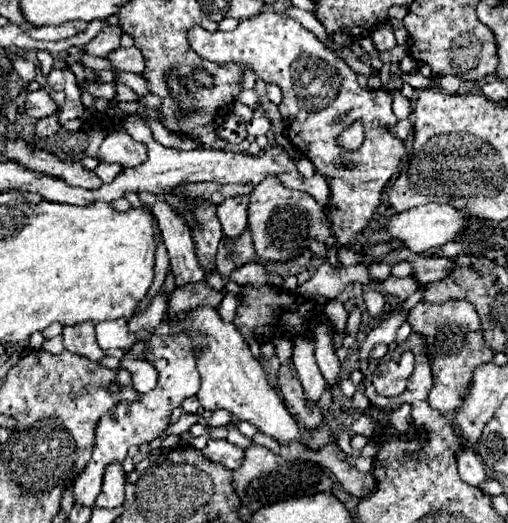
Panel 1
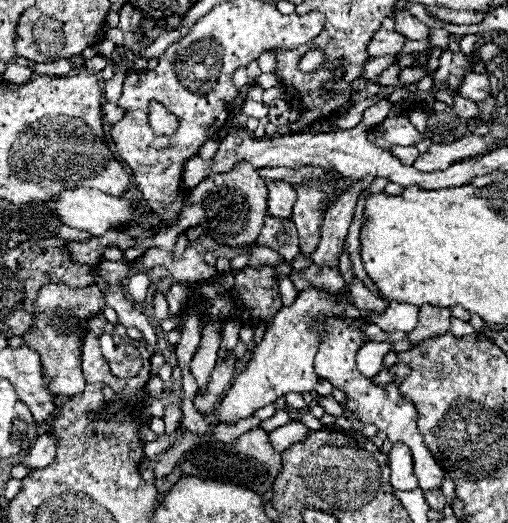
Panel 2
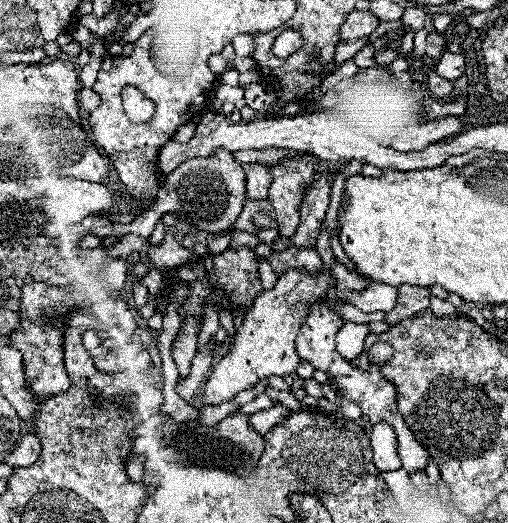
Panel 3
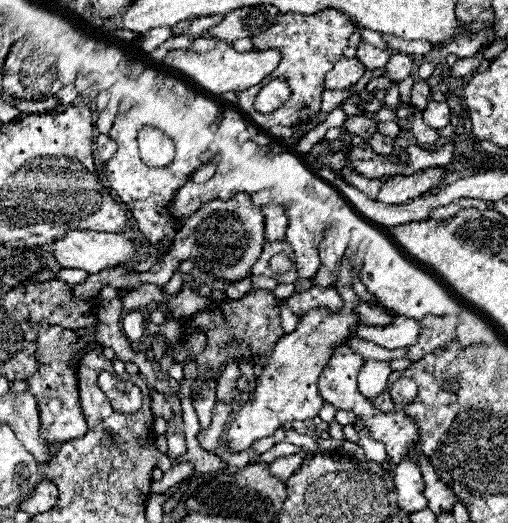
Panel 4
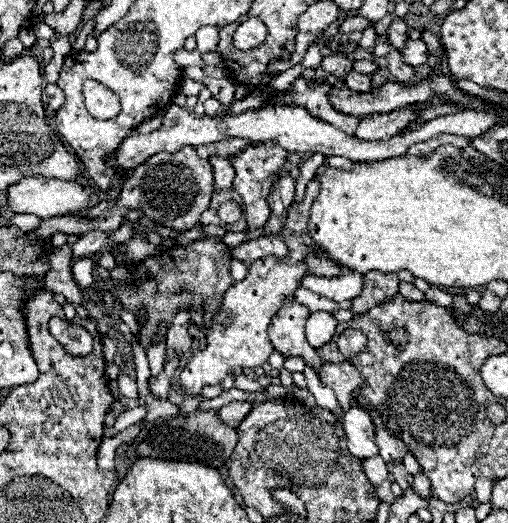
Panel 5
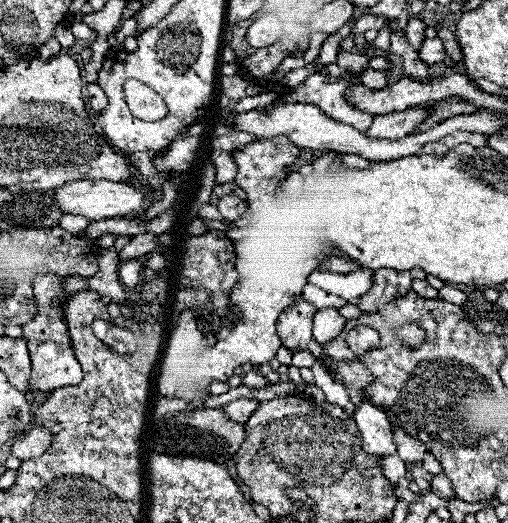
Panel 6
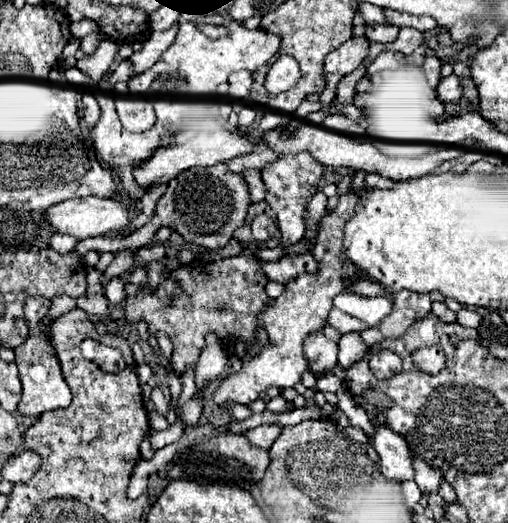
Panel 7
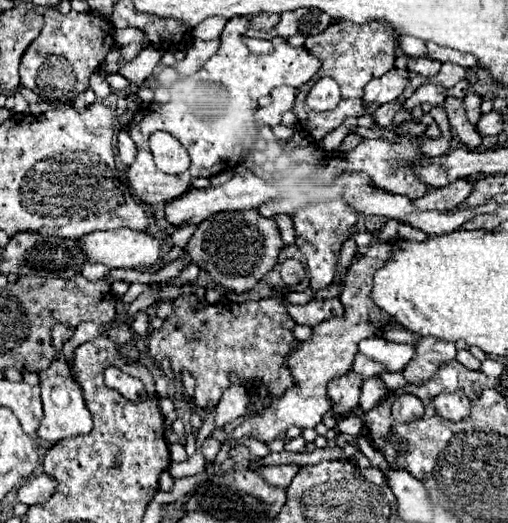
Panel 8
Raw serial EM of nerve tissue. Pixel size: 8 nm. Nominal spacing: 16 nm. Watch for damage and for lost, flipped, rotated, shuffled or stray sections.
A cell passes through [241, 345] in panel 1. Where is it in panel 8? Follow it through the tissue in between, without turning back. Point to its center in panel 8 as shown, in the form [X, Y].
[330, 351]

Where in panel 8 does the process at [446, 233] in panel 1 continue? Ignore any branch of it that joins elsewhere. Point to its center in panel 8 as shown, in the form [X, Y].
[125, 249]

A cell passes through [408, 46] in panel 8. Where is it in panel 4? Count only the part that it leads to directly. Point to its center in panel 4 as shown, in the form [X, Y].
[373, 38]

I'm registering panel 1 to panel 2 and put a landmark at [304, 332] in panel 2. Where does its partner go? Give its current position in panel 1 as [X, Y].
[210, 349]

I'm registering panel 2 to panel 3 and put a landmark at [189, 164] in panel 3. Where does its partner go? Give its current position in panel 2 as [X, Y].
[212, 179]

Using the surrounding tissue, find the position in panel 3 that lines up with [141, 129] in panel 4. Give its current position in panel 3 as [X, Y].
[124, 86]

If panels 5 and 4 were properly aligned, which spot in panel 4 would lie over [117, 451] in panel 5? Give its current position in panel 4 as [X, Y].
[165, 507]

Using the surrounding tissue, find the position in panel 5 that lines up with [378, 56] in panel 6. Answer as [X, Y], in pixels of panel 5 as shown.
[363, 58]

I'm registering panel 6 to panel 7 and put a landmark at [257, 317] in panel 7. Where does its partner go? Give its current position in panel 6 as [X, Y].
[230, 295]

